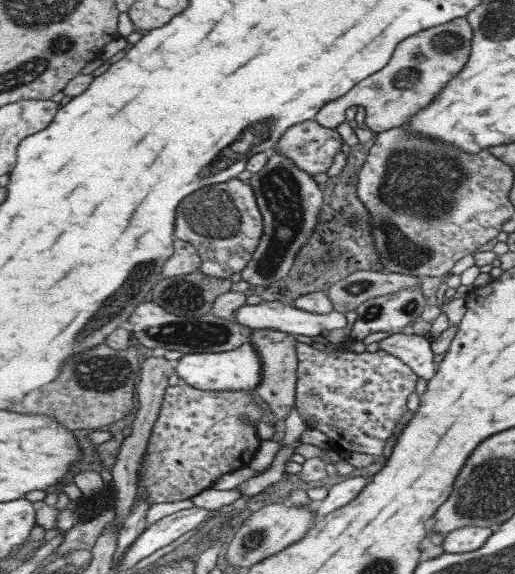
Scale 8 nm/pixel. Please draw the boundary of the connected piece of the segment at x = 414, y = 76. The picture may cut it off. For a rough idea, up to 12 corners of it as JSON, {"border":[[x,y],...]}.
{"border":[[465,18],[402,41],[390,61],[313,117],[363,106],[376,135],[431,104],[470,57]]}

